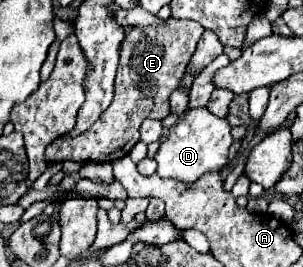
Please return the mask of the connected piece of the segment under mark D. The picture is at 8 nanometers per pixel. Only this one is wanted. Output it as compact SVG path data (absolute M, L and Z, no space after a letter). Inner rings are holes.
M206 108L188 110L170 128L168 138L160 144L160 150L154 158L158 162L156 174L160 178L174 178L180 182L192 182L192 180L198 180L204 172L210 172L210 170L220 172L228 160L230 144L232 144L232 134L230 134L228 120L220 120L212 112L208 112Z

